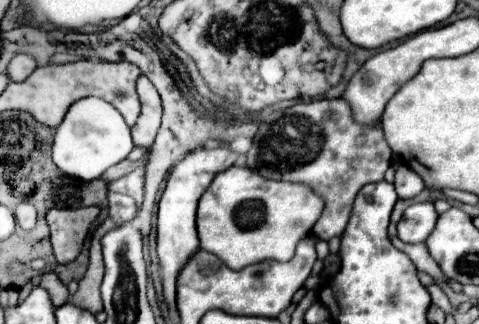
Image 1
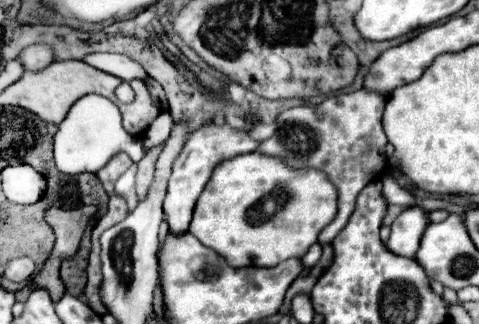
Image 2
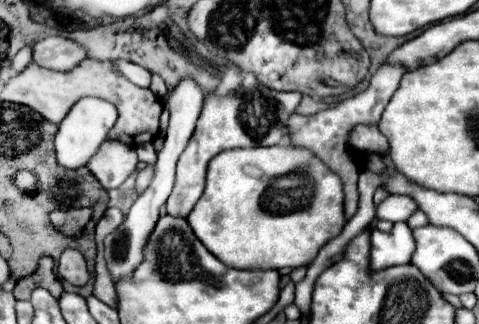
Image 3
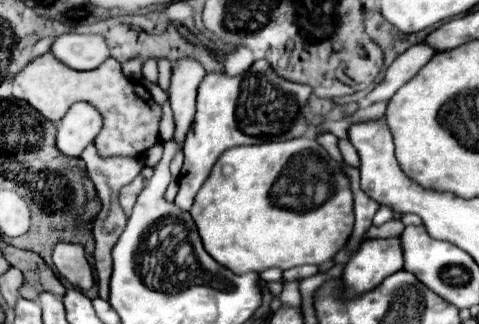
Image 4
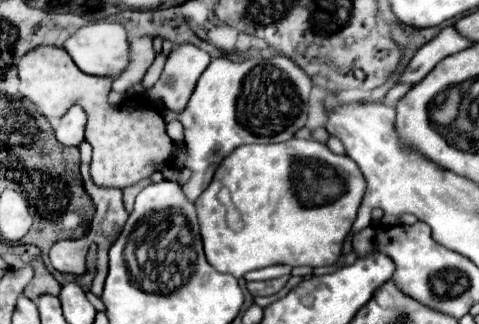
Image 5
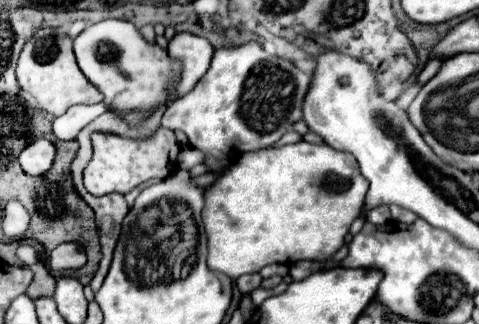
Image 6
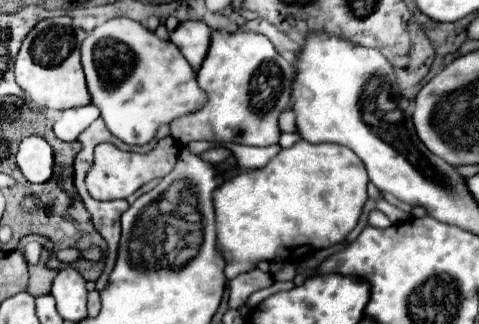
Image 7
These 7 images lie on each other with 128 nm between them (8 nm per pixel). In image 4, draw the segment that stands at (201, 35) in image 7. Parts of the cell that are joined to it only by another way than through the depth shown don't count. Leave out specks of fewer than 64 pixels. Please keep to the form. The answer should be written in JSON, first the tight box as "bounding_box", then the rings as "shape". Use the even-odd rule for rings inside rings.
{"bounding_box":[170,58,206,142],"shape":[[[182,58],[174,64],[172,68],[172,78],[170,78],[170,106],[174,110],[174,122],[176,122],[176,142],[184,142],[184,136],[194,120],[196,112],[196,94],[198,94],[198,84],[206,76],[206,70],[202,64],[194,58]]]}

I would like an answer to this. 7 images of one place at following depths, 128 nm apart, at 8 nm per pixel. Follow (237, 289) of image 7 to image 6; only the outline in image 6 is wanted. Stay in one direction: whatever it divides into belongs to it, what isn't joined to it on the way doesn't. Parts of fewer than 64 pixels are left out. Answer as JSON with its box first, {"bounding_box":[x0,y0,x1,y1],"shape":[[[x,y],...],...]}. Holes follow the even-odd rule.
{"bounding_box":[236,274,262,294],"shape":[[[244,274],[244,276],[240,276],[236,280],[236,286],[238,286],[238,290],[242,294],[250,294],[252,290],[260,288],[260,284],[262,284],[262,276],[260,274]]]}

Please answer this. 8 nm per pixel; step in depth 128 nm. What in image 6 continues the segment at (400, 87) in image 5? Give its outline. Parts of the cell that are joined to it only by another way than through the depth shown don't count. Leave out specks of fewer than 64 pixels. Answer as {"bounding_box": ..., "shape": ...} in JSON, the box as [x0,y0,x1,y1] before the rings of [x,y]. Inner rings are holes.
{"bounding_box":[417,59,443,85],"shape":[[[433,59],[427,62],[422,71],[417,75],[417,82],[420,85],[424,85],[439,71],[443,60]]]}

